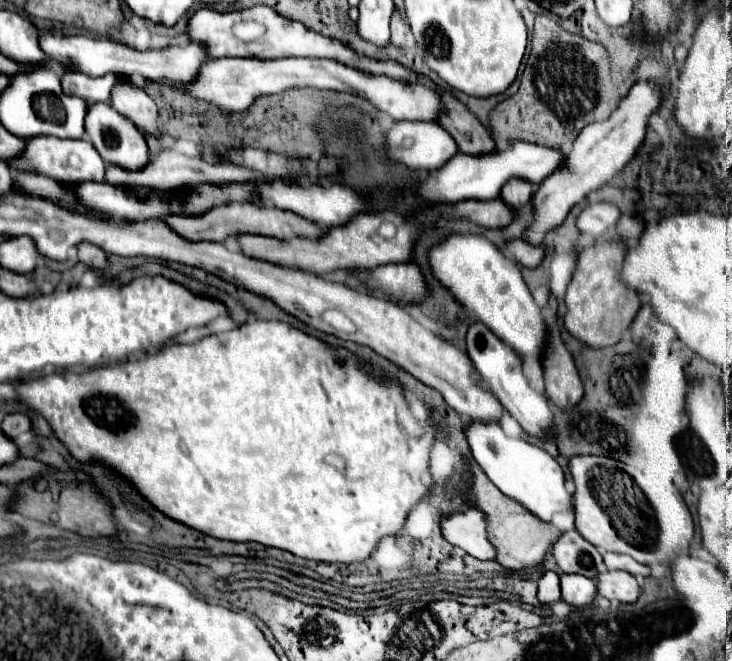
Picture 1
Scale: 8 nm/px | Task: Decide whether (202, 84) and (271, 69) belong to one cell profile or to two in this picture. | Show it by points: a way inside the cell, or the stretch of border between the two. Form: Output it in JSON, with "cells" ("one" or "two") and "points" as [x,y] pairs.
{"cells":"one","points":[[239,88]]}

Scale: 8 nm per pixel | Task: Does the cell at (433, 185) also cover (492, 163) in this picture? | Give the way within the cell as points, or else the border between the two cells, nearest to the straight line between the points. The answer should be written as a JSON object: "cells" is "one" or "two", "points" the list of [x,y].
{"cells":"one","points":[[445,191],[479,185]]}

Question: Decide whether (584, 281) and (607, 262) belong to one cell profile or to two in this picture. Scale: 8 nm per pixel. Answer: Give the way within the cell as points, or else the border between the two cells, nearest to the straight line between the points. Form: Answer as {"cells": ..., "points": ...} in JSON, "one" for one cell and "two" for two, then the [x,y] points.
{"cells":"one","points":[[605,267]]}

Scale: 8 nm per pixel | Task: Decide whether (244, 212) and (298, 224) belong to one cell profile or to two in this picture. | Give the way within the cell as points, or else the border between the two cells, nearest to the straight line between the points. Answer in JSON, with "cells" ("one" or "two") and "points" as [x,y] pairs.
{"cells":"one","points":[[296,223]]}

